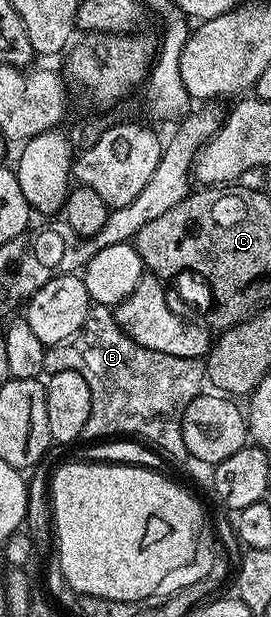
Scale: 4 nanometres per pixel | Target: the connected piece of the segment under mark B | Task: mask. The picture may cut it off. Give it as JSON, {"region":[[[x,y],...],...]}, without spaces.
{"region":[[[106,306],[91,307],[82,329],[64,344],[51,344],[44,354],[44,369],[53,374],[73,370],[88,382],[92,410],[84,422],[81,439],[102,440],[105,436],[139,436],[167,452],[174,460],[187,459],[182,437],[182,415],[188,404],[178,400],[178,376],[166,380],[166,360],[172,354],[160,354],[140,346],[116,322]]]}

